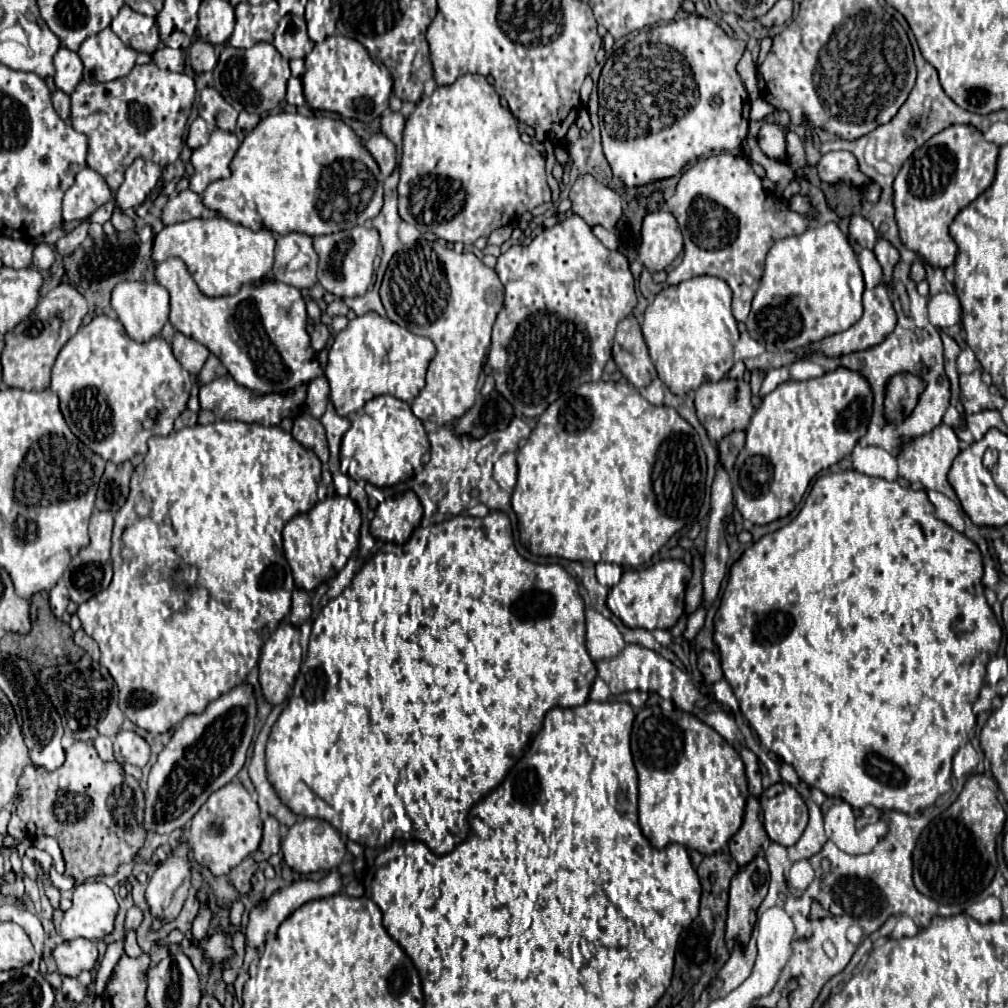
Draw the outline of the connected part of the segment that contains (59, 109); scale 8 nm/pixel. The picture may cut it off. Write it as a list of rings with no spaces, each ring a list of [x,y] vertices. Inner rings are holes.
[[[54,91],[52,93],[52,103],[54,103],[54,109],[56,113],[66,121],[68,115],[70,115],[70,97],[62,91]]]

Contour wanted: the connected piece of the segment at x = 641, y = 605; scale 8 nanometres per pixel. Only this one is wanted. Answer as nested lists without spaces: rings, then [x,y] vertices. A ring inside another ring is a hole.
[[[666,559],[652,567],[628,569],[622,573],[620,583],[612,589],[612,601],[608,593],[608,605],[626,627],[642,627],[642,629],[670,629],[676,625],[680,615],[684,615],[684,589],[690,579],[692,569],[680,559]]]

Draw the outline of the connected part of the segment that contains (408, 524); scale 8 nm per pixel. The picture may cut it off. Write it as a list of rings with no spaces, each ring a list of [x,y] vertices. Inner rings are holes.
[[[404,491],[382,501],[374,519],[370,521],[370,533],[378,541],[406,543],[410,533],[422,519],[422,505],[414,491]]]

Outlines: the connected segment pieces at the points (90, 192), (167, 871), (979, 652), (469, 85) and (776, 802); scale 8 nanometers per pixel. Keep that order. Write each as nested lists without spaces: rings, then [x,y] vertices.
[[[84,167],[76,175],[76,183],[64,195],[64,221],[82,221],[110,199],[110,187],[104,177]]]
[[[182,841],[174,849],[172,857],[158,863],[156,873],[152,875],[146,887],[146,903],[152,919],[158,919],[162,925],[174,921],[188,897],[192,865],[188,863],[188,843]]]
[[[854,469],[818,477],[804,507],[788,525],[746,547],[730,567],[728,585],[714,617],[714,643],[718,645],[724,679],[730,683],[740,711],[756,731],[760,743],[790,763],[802,781],[824,791],[828,797],[844,799],[854,809],[874,805],[876,809],[896,809],[902,813],[918,813],[930,807],[952,787],[952,757],[968,743],[968,733],[976,725],[972,705],[984,685],[986,665],[996,655],[1000,639],[1002,629],[984,597],[982,555],[978,547],[934,517],[934,505],[924,489],[914,491],[900,481],[874,479]]]
[[[462,75],[452,85],[438,87],[430,97],[420,99],[418,105],[416,105],[416,109],[414,109],[414,113],[406,119],[404,145],[402,145],[402,161],[400,161],[400,183],[398,183],[398,209],[400,209],[400,217],[406,223],[414,225],[422,233],[432,233],[432,235],[436,235],[440,239],[446,239],[450,243],[458,243],[460,241],[464,245],[470,245],[478,237],[488,237],[494,229],[498,229],[502,225],[510,225],[524,211],[532,211],[538,205],[548,203],[552,199],[550,187],[548,187],[548,181],[546,181],[546,169],[544,167],[546,167],[546,159],[532,145],[528,145],[528,143],[524,143],[520,139],[518,125],[516,125],[512,113],[500,105],[500,97],[494,91],[494,87],[488,85],[488,81],[482,75]]]
[[[780,781],[764,789],[760,805],[768,837],[784,847],[794,845],[808,823],[808,807],[800,793],[790,783]]]

